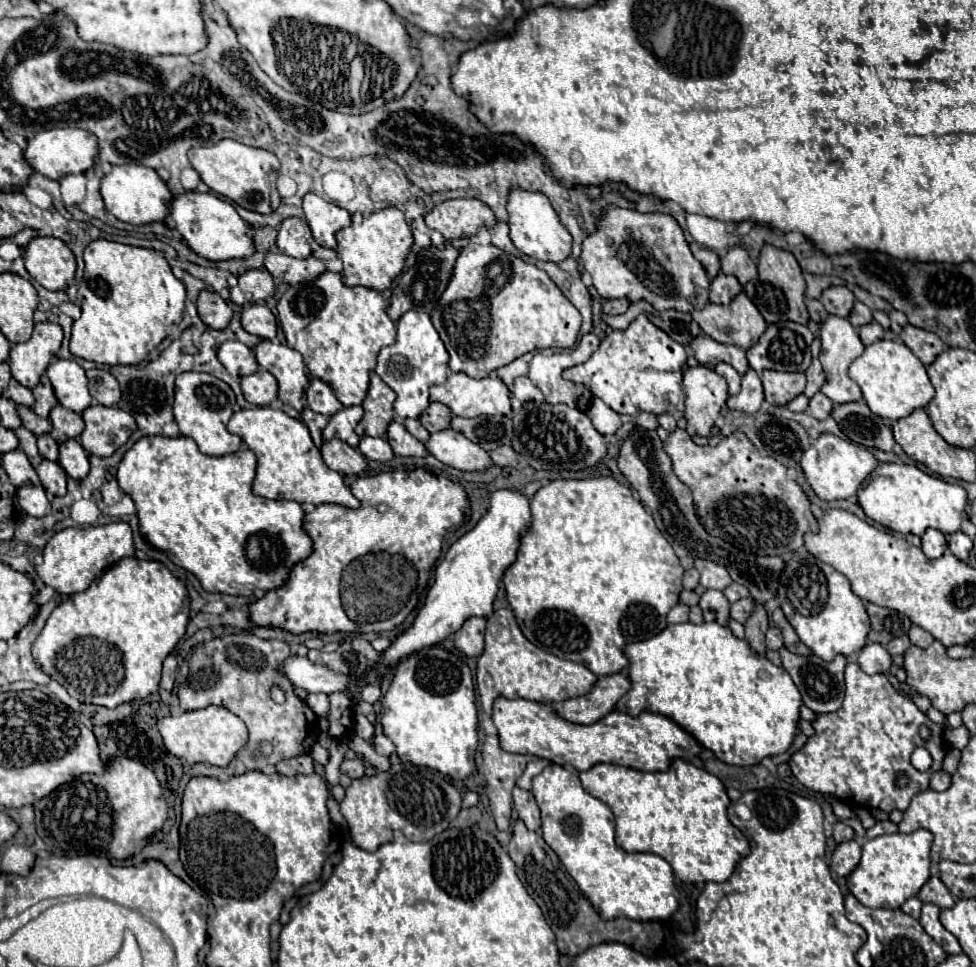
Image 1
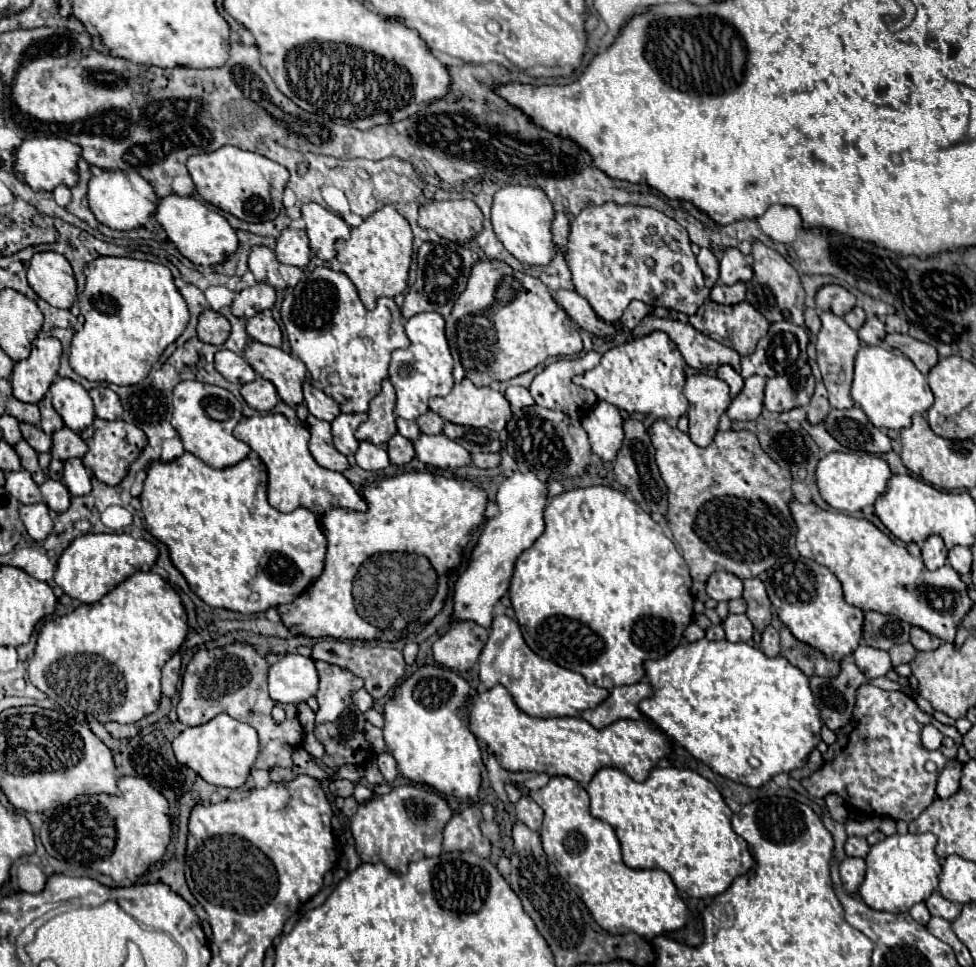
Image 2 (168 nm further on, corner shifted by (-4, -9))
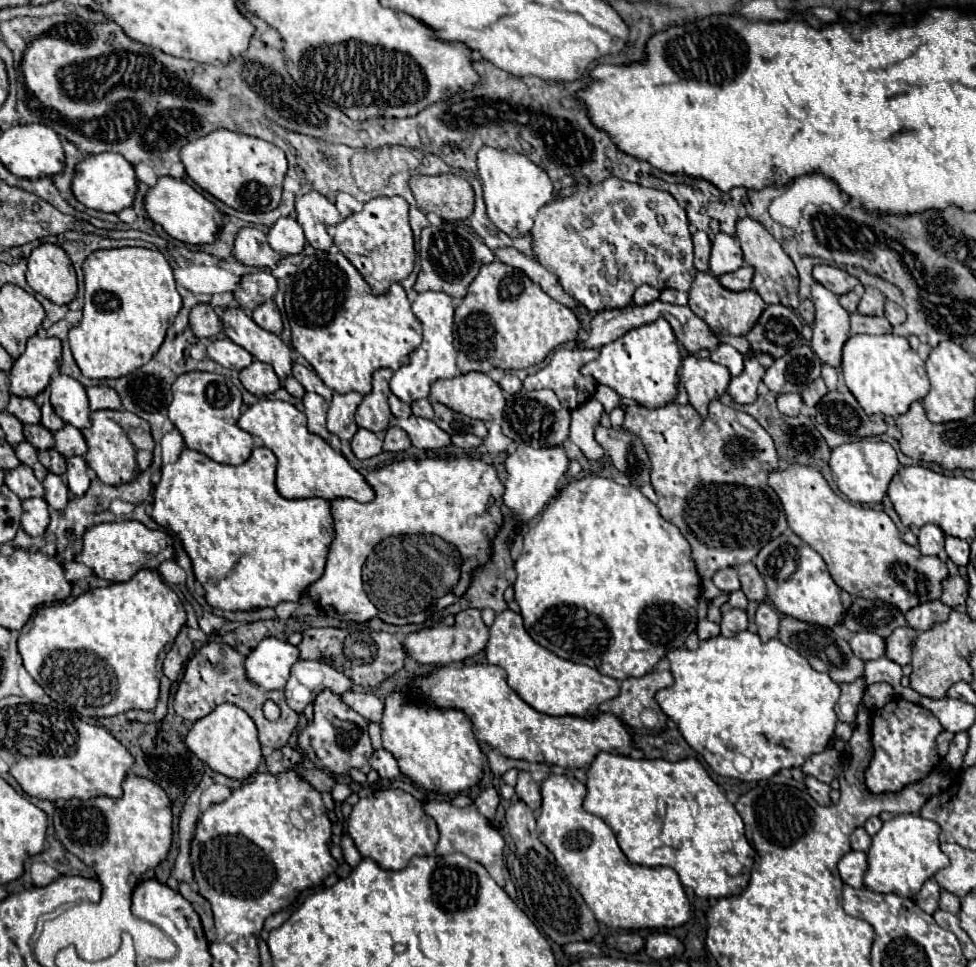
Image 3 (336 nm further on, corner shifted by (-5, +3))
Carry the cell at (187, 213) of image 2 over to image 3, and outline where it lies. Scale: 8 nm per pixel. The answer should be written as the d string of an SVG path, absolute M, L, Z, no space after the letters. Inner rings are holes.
M163 176L157 180L153 188L145 194L145 212L155 222L161 224L163 230L173 236L175 240L187 242L187 244L211 244L223 224L221 212L195 188L185 184L183 180L175 180L171 176Z

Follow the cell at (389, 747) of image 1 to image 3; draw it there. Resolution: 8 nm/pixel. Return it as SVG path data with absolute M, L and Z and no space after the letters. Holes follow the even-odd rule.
M375 750L373 756L369 758L369 764L373 770L377 770L377 774L383 778L383 780L395 780L399 778L399 766L397 766L397 760L393 758L393 754L389 754L387 750Z

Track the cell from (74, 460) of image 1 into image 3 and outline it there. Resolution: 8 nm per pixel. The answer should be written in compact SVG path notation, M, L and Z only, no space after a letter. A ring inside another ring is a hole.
M79 456L67 458L67 472L65 472L65 480L69 490L75 496L83 496L89 490L89 470L87 470L87 462Z

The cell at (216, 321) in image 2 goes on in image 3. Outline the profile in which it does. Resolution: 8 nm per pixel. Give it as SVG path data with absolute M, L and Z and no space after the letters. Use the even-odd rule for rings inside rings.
M197 304L189 314L189 328L197 338L215 338L221 332L221 322L209 304Z

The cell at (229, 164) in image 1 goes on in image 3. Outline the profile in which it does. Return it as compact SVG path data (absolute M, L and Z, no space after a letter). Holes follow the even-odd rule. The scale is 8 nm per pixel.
M215 130L203 138L187 142L181 152L187 176L205 192L239 212L269 212L281 202L287 160L275 144L229 130Z

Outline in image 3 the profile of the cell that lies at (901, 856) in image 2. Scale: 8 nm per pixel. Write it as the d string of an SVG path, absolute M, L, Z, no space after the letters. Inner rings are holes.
M899 814L883 822L867 852L869 870L865 874L865 886L881 894L891 892L903 898L913 898L925 880L949 864L949 858L939 848L939 830L941 828L933 820L917 814Z

